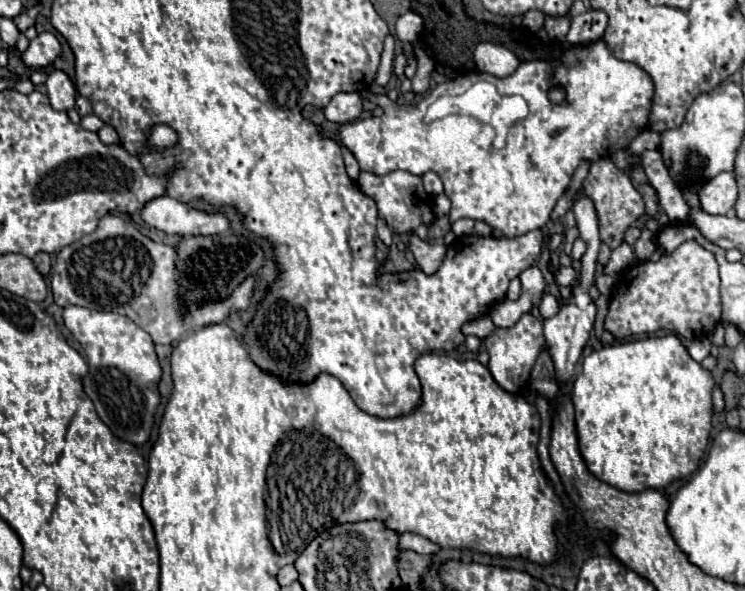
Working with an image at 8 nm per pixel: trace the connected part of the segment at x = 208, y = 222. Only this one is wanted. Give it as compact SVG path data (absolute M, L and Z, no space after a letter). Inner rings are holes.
M159 197L145 205L141 211L145 223L167 235L221 235L231 229L227 215L205 211L183 211L183 203L177 199ZM165 223L165 225L157 225Z

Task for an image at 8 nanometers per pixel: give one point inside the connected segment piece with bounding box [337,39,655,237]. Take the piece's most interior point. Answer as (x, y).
(514, 189)

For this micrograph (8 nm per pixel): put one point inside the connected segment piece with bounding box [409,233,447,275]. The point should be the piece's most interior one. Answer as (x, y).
(429, 256)

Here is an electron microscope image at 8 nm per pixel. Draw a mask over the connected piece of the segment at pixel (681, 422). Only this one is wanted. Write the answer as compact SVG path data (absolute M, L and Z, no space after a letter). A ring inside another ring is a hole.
M663 335L663 337L647 337L647 339L639 339L639 341L631 341L631 343L606 345L583 359L583 365L581 365L583 369L577 375L577 379L573 383L573 393L571 393L571 401L575 405L575 427L577 427L577 437L579 437L579 451L585 459L585 465L589 467L589 471L593 475L597 475L597 479L609 483L611 487L617 487L627 493L637 493L643 489L665 489L669 483L689 477L699 467L701 445L705 451L712 428L710 421L713 415L712 392L715 383L713 383L711 373L707 369L703 369L697 361L693 361L691 355L687 353L687 349L685 347L681 349L681 347L683 345L675 335Z

